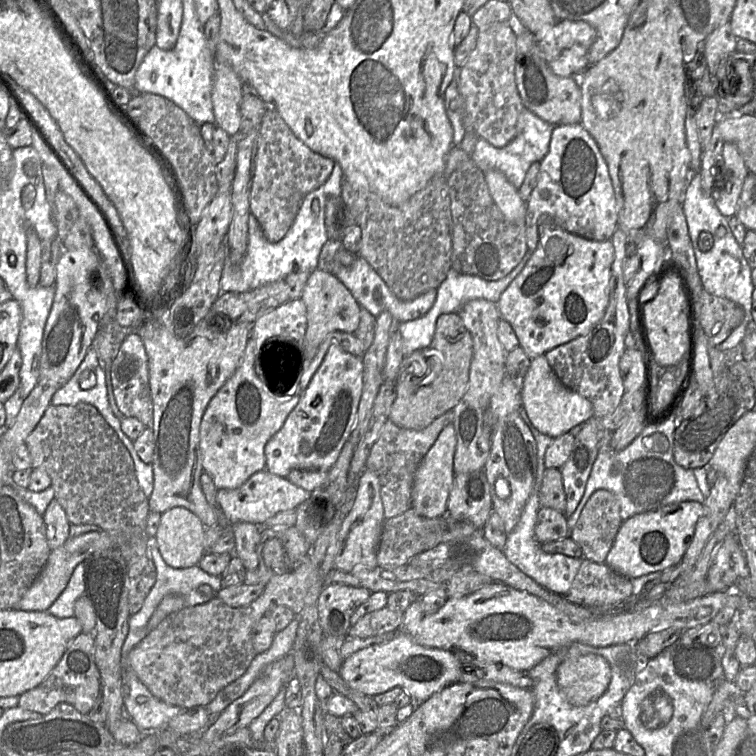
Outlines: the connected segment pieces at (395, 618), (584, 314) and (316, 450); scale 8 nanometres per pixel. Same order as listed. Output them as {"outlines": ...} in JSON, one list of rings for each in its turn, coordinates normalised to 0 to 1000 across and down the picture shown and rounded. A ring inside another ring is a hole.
{"outlines":[[[[509,802],[479,816],[463,829],[459,843],[487,844],[525,835],[530,829],[533,812]]],[[[717,296],[717,303],[714,298],[714,316],[702,341],[657,399],[663,421],[676,430],[688,459],[701,476],[775,443],[796,422],[806,399],[811,343],[808,316],[787,319],[757,310],[737,298]]],[[[439,454],[427,479],[414,496],[407,512],[401,519],[392,538],[384,545],[370,569],[364,573],[351,590],[352,618],[357,626],[378,632],[389,620],[437,622],[463,578],[471,560],[474,540],[480,517],[480,476]],[[401,587],[407,587],[410,598],[399,597]]]]}

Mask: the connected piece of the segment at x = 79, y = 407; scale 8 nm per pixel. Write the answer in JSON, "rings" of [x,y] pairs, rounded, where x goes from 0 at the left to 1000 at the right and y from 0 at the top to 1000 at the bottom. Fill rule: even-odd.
{"rings":[[[104,533],[98,537],[65,536],[46,567],[34,579],[33,589],[41,602],[42,620],[57,619],[66,630],[67,644],[71,647],[71,659],[86,675],[89,687],[94,694],[124,693],[131,696],[135,701],[169,706],[169,718],[163,720],[157,725],[161,735],[168,743],[168,747],[172,745],[175,737],[197,735],[197,712],[202,712],[193,704],[193,689],[198,676],[197,659],[192,655],[183,639],[179,615],[173,601],[160,585],[152,569],[142,560],[127,538],[116,533]]]}

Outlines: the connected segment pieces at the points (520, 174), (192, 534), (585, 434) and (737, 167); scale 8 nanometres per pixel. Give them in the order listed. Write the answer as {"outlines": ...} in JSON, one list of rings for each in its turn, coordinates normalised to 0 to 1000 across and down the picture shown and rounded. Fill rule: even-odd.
{"outlines":[[[[693,142],[690,148],[687,151],[683,165],[684,177],[677,187],[667,194],[653,194],[640,183],[632,181],[622,209],[638,225],[638,228],[659,225],[668,231],[672,239],[683,250],[687,250],[704,216],[709,213],[716,214],[724,204],[730,173],[734,167],[737,165],[731,165],[717,159]]],[[[229,671],[213,680],[212,693],[204,714],[218,743],[231,751],[261,747],[274,730],[270,724],[272,697],[265,685],[243,671]]],[[[787,552],[772,560],[767,571],[759,577],[759,587],[749,612],[739,620],[745,634],[749,656],[746,681],[753,684],[767,665],[778,632],[788,608],[792,586],[798,578],[796,556]]],[[[959,188],[955,197],[954,234],[946,241],[940,259],[959,287],[974,283],[983,242],[991,225],[971,189]]]]}

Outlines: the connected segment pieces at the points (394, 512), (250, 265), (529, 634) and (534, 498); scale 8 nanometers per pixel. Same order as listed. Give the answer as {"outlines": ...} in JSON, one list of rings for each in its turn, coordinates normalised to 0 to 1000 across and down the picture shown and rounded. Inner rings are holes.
{"outlines":[[[[594,542],[558,569],[529,565],[516,554],[509,558],[484,612],[484,618],[495,623],[501,632],[509,687],[530,681],[545,672],[545,643],[549,624],[586,566],[597,561],[599,553],[599,544]]],[[[443,214],[442,221],[440,221],[440,226],[439,226],[438,231],[435,233],[435,235],[431,238],[431,241],[425,247],[419,249],[418,251],[414,251],[413,254],[410,254],[409,257],[406,257],[403,259],[386,300],[384,302],[381,308],[377,311],[377,313],[374,316],[372,316],[370,319],[368,319],[368,320],[360,321],[360,320],[356,320],[351,315],[344,296],[341,295],[340,290],[337,288],[337,286],[332,280],[331,284],[329,284],[329,291],[328,291],[328,327],[327,327],[325,336],[324,336],[324,339],[321,340],[321,343],[319,344],[317,348],[307,348],[303,343],[303,328],[302,328],[302,340],[300,340],[298,351],[295,353],[294,365],[292,365],[292,370],[291,370],[292,386],[324,386],[324,385],[329,385],[329,384],[341,381],[341,380],[348,378],[351,376],[366,372],[372,368],[380,365],[384,361],[389,361],[389,360],[409,360],[409,361],[411,361],[415,357],[421,356],[421,343],[422,343],[423,333],[425,333],[426,327],[429,325],[429,323],[437,316],[437,313],[434,311],[434,307],[433,307],[431,296],[430,296],[433,261],[434,261],[434,258],[439,258],[443,262],[450,262],[451,261],[451,255],[452,255],[452,246],[451,246],[452,245],[452,230],[454,230],[454,226],[451,224],[450,217],[447,214]]],[[[648,771],[622,787],[595,791],[577,811],[561,813],[546,845],[554,853],[599,864],[608,874],[661,877],[697,889],[720,870],[757,851],[784,856],[839,851],[864,833],[918,831],[942,821],[967,782],[944,783],[910,796],[864,799],[847,808],[759,821],[722,795],[664,771]]],[[[692,537],[688,540],[687,546],[693,560],[701,567],[701,571],[704,573],[709,585],[710,627],[705,649],[692,672],[692,676],[681,698],[673,706],[671,706],[669,718],[664,730],[675,745],[683,749],[694,761],[705,766],[710,772],[730,784],[747,788],[754,780],[757,771],[763,761],[763,757],[770,745],[770,738],[758,738],[745,733],[730,733],[720,730],[716,724],[717,721],[709,714],[706,705],[710,679],[716,672],[713,665],[712,648],[718,632],[720,623],[722,622],[720,616],[720,603],[722,594],[730,587],[731,579],[717,574],[708,566],[697,550],[697,546]]]]}

